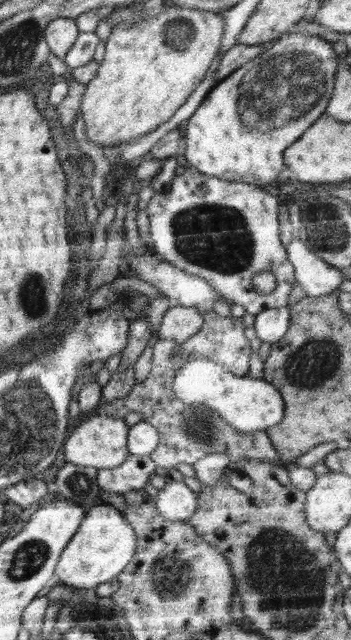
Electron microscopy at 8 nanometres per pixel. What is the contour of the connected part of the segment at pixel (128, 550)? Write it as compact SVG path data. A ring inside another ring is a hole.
M94 504L86 509L78 532L62 551L53 574L64 586L95 588L110 582L125 569L134 556L137 544L136 534L120 510L110 504Z

